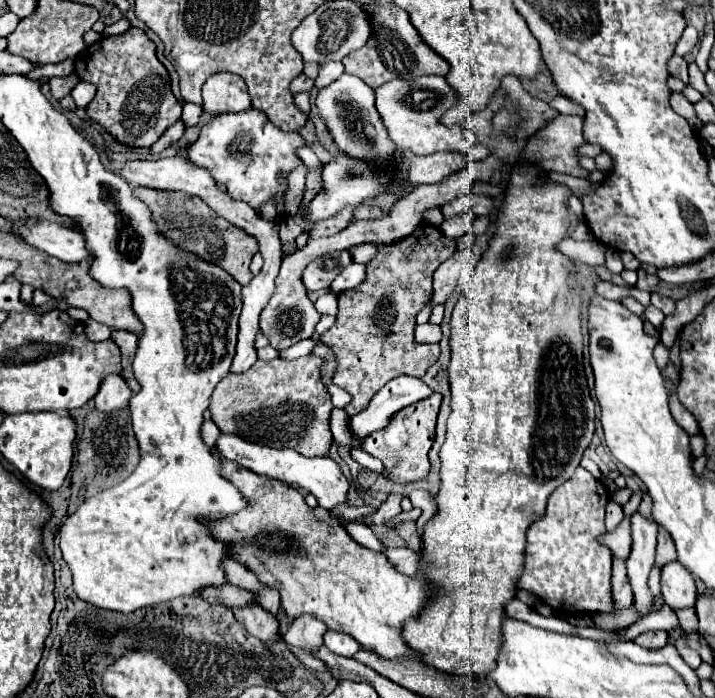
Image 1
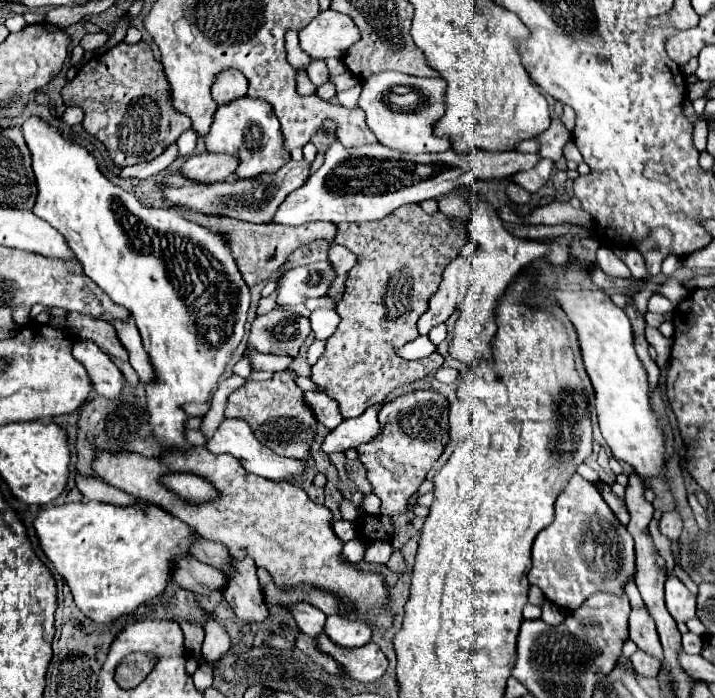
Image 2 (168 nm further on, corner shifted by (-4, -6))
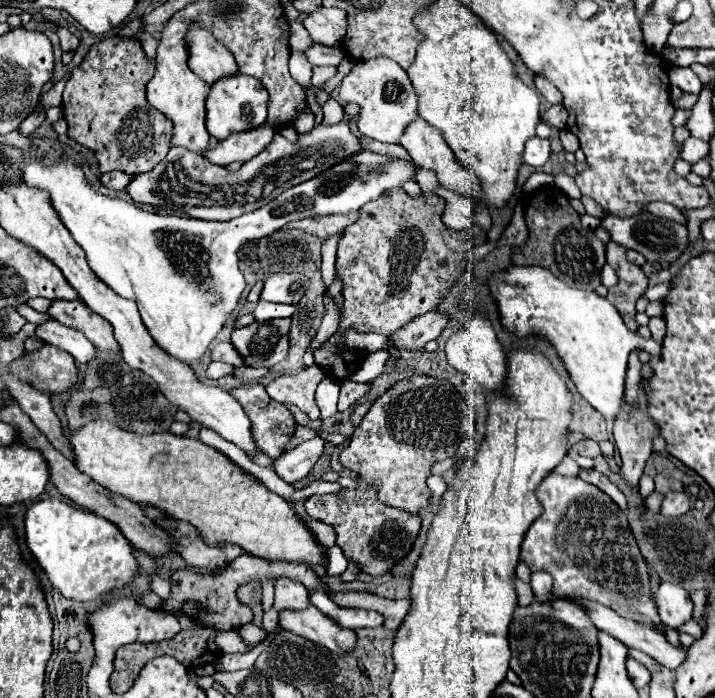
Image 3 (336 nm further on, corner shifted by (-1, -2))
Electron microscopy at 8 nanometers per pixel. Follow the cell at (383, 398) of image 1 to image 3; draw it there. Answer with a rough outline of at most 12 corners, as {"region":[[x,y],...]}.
{"region":[[316,436],[276,460],[290,484],[312,470],[326,440]]}

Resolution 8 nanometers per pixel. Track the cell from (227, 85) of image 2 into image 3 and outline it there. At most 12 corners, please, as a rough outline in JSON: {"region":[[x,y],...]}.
{"region":[[200,26],[188,32],[190,70],[206,84],[238,74],[234,56]]}

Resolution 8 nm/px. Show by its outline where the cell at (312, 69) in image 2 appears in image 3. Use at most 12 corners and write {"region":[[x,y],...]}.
{"region":[[312,44],[306,58],[312,66],[338,66],[340,48]]}

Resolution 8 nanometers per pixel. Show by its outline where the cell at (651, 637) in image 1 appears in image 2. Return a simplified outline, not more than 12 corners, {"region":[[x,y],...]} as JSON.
{"region":[[637,650],[631,660],[637,676],[657,678],[659,660]]}

